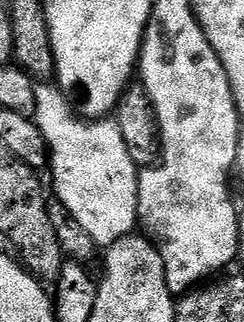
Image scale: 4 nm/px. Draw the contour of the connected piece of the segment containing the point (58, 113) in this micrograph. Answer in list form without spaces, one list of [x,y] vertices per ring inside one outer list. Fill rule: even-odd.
[[[46,80],[36,83],[35,100],[32,119],[49,149],[48,170],[52,172],[55,199],[90,232],[97,247],[113,246],[137,229],[140,183],[138,167],[130,158],[118,122],[79,116],[71,97],[59,85]]]

